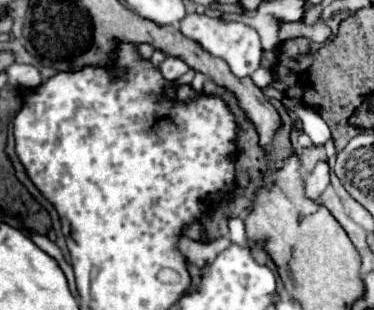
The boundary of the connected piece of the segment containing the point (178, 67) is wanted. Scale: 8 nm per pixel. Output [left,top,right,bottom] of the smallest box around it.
[160,56,188,82]

